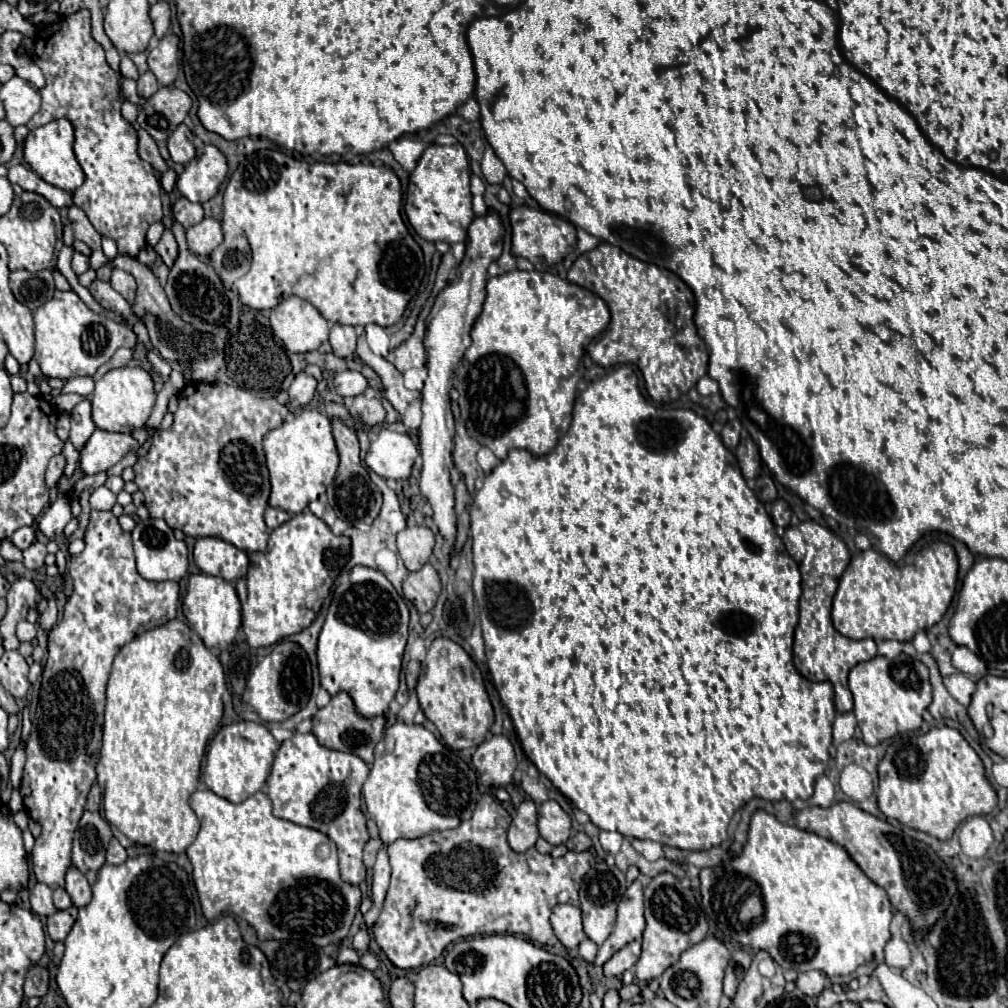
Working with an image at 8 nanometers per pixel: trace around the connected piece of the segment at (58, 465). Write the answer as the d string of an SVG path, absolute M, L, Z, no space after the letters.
M63 454L53 456L47 466L47 474L45 474L45 482L49 488L53 488L59 482L59 478L63 476L63 470L65 470L65 456Z

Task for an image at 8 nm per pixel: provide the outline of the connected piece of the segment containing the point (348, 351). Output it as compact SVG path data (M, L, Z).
M335 324L331 328L329 344L331 344L335 356L339 356L339 358L353 358L355 356L355 342L357 342L357 334L355 334L353 326Z

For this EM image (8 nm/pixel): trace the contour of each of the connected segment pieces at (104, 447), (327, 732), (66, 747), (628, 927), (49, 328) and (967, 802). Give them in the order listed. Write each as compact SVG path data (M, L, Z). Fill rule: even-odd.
M95 430L81 450L79 470L83 474L105 472L111 466L115 466L127 452L137 450L137 448L139 444L131 434Z
M339 692L331 698L331 702L323 708L317 710L317 714L313 716L313 734L317 736L317 740L331 750L341 750L341 752L351 752L361 756L367 764L373 762L373 750L377 746L377 742L383 736L383 728L385 728L385 718L363 718L355 712L353 700L347 692Z
M109 510L91 512L85 550L71 558L69 574L73 578L73 594L63 608L61 620L49 632L49 656L43 668L41 694L19 788L29 818L41 824L41 834L31 852L33 872L37 882L53 890L65 886L73 832L85 808L87 792L95 782L105 686L113 658L135 636L173 620L179 606L177 582L149 582L139 576L131 534L119 526L117 516Z
M635 880L617 908L617 924L611 936L599 946L599 954L595 958L595 966L603 966L617 950L627 946L633 940L639 940L645 930L645 916L643 916L643 886Z
M55 290L53 298L35 310L35 360L49 378L93 376L99 366L111 360L119 346L135 348L135 344L137 338L127 326L93 312L73 290Z
M935 726L927 734L901 734L895 736L887 748L885 758L879 762L879 810L887 818L895 818L899 824L937 836L939 840L949 840L955 828L969 816L989 814L997 806L997 794L987 782L981 758L959 734L959 730L949 726Z

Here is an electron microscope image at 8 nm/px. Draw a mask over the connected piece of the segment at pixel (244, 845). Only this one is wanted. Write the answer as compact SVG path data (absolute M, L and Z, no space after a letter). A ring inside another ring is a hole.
M197 790L191 794L189 804L201 822L201 830L197 840L187 848L187 856L193 864L193 880L207 920L209 912L223 914L227 910L247 920L259 940L309 940L321 948L329 942L341 942L349 934L349 926L361 902L361 890L341 880L335 844L325 834L275 818L265 792L257 792L245 802L233 804L211 790ZM319 844L331 848L327 858L317 856Z

